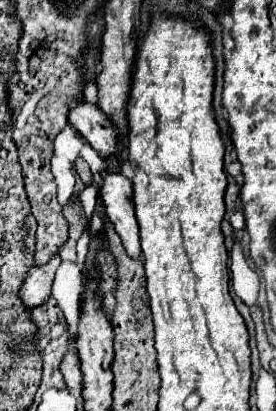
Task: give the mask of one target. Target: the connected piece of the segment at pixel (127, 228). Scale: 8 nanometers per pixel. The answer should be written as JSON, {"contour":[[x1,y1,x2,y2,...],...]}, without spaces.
{"contour":[[106,167,100,169,102,187,100,187,100,201,104,203,106,217,114,225,116,233,120,235,126,251,130,257,140,257,140,237,138,237,138,221,134,215,132,203,132,183,130,179,108,171]]}

